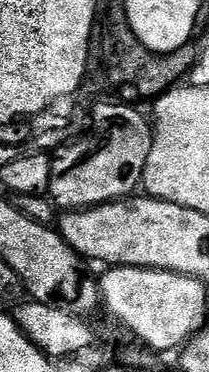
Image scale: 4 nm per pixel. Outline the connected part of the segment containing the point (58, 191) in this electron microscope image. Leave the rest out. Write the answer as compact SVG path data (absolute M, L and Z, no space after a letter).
M102 103L94 111L94 127L98 130L98 147L102 151L90 151L86 143L74 141L69 144L70 151L62 149L50 165L49 198L62 209L81 209L99 207L101 203L112 203L115 199L125 199L139 190L142 174L148 165L148 153L152 149L154 129L149 118L146 119L134 107L122 103Z

